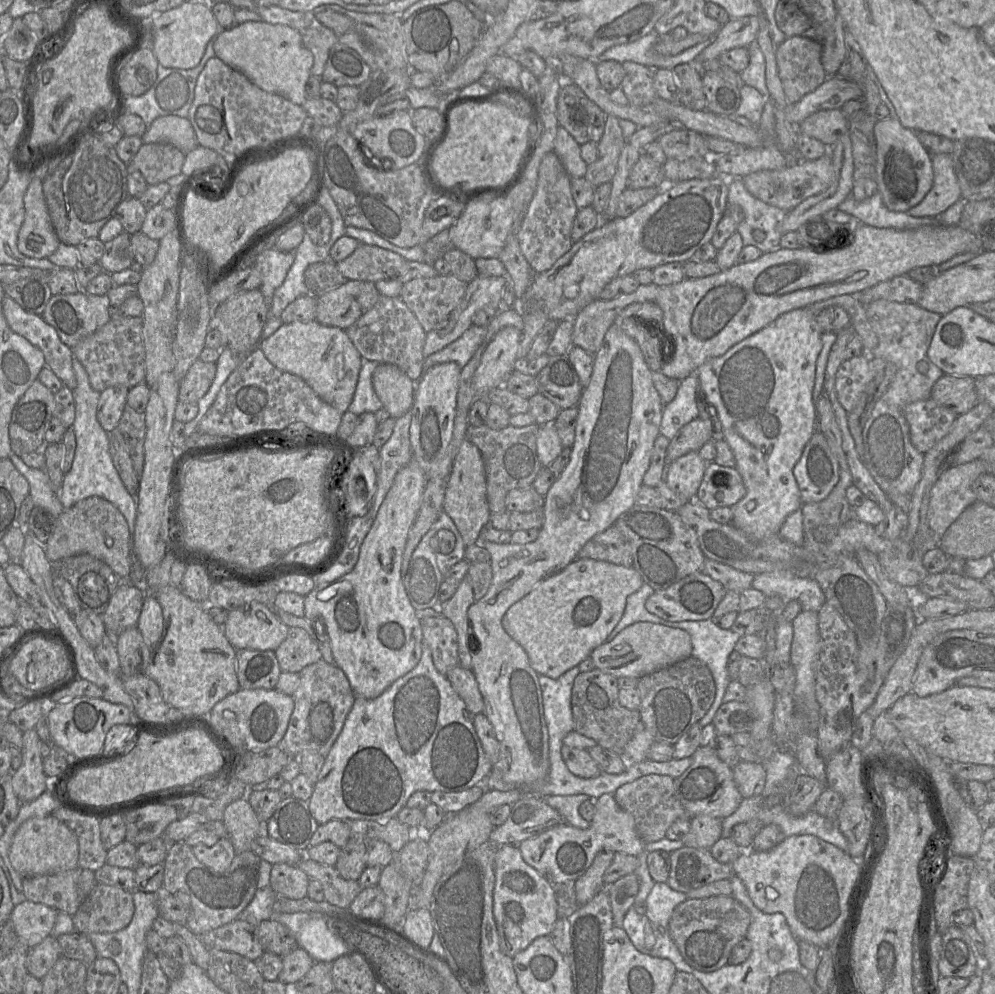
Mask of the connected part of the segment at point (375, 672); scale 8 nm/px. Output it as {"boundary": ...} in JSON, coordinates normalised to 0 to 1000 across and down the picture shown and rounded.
{"boundary":[[[414,461],[406,470],[404,470],[398,477],[396,485],[390,494],[386,504],[384,505],[380,516],[377,520],[377,523],[366,541],[364,548],[362,550],[362,556],[360,564],[355,571],[355,573],[339,584],[332,586],[326,593],[319,596],[319,592],[310,597],[306,601],[306,622],[309,623],[316,629],[316,626],[320,624],[319,630],[324,633],[326,639],[331,640],[332,652],[334,655],[335,662],[337,664],[337,669],[342,672],[347,680],[349,681],[353,693],[355,694],[358,701],[364,701],[367,703],[376,703],[383,699],[391,690],[393,690],[399,683],[409,678],[413,675],[421,666],[424,659],[424,647],[425,647],[425,638],[423,632],[423,624],[418,620],[418,615],[414,611],[411,602],[408,598],[405,586],[403,582],[403,568],[406,552],[410,542],[411,533],[416,526],[420,514],[423,508],[423,502],[426,495],[426,492],[429,487],[429,479],[420,467],[420,465]]]}

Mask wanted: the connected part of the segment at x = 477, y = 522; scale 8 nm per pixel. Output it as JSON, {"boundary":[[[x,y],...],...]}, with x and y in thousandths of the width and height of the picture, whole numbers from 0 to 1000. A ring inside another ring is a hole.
{"boundary":[[[470,442],[466,443],[456,459],[449,481],[445,514],[455,523],[467,549],[477,547],[483,532],[489,527],[492,513],[488,497],[488,476],[481,452]]]}

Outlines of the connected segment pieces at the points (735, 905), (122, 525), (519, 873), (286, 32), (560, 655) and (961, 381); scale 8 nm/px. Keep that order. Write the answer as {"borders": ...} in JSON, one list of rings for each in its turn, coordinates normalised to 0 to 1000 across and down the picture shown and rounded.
{"borders":[[[[736,900],[690,904],[680,910],[671,928],[672,940],[688,968],[706,978],[732,970],[738,952],[750,944],[755,921]]],[[[96,499],[83,502],[56,521],[53,536],[45,548],[45,556],[50,565],[88,557],[107,566],[121,581],[128,582],[132,573],[129,526],[109,503]]],[[[520,850],[499,851],[496,862],[495,920],[504,957],[516,964],[539,944],[551,942],[561,926],[559,891],[525,863]]],[[[247,21],[217,34],[215,51],[217,57],[233,69],[246,75],[261,90],[281,96],[297,106],[304,106],[307,103],[307,87],[313,76],[316,58],[313,51],[306,46],[304,37],[298,30],[283,24]]],[[[579,561],[564,574],[545,584],[534,596],[517,607],[505,621],[509,637],[529,656],[533,670],[541,679],[560,683],[572,673],[593,662],[594,656],[610,645],[611,639],[626,620],[630,601],[646,589],[637,571],[616,566]]],[[[949,376],[939,385],[936,401],[962,419],[971,416],[983,403],[980,380]]]]}

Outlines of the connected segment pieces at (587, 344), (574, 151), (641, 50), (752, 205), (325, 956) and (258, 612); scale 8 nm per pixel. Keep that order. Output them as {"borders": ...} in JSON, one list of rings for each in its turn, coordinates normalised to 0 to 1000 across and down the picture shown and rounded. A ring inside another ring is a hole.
{"borders":[[[[657,285],[644,287],[633,296],[614,302],[599,301],[576,321],[575,347],[597,357],[604,350],[608,336],[619,318],[630,308],[641,304],[658,304],[663,289]]],[[[561,128],[557,141],[557,153],[573,179],[585,179],[590,172],[591,166],[584,158],[583,147],[568,129]]],[[[658,32],[651,33],[637,42],[612,48],[599,61],[617,60],[624,64],[635,61],[656,70],[661,68],[676,70],[682,64],[701,62],[703,54],[718,40],[718,37],[712,38],[679,55],[664,55],[657,50],[658,43],[664,38]]],[[[746,179],[731,180],[733,182],[732,206],[743,207],[748,215],[748,220],[743,225],[741,233],[745,236],[748,247],[759,247],[767,256],[780,254],[784,249],[784,240],[786,234],[784,232],[784,224],[788,221],[791,213],[773,206],[762,199],[758,198],[749,188]],[[758,231],[765,231],[769,235],[767,242],[760,242],[757,238]]],[[[273,919],[271,926],[292,936],[299,953],[306,955],[317,968],[333,970],[348,960],[347,951],[334,940],[321,919]]],[[[260,606],[231,614],[222,631],[237,654],[276,655],[290,634],[278,621],[273,609]]]]}

